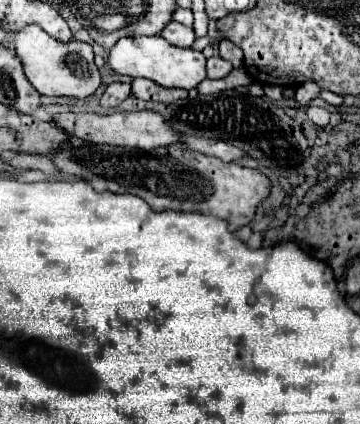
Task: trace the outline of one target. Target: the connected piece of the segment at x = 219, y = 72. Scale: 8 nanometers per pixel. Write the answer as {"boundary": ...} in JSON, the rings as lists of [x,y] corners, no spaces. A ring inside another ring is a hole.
{"boundary":[[[213,56],[207,60],[207,78],[211,78],[211,80],[225,78],[231,70],[233,70],[233,64],[223,60],[221,56]]]}

